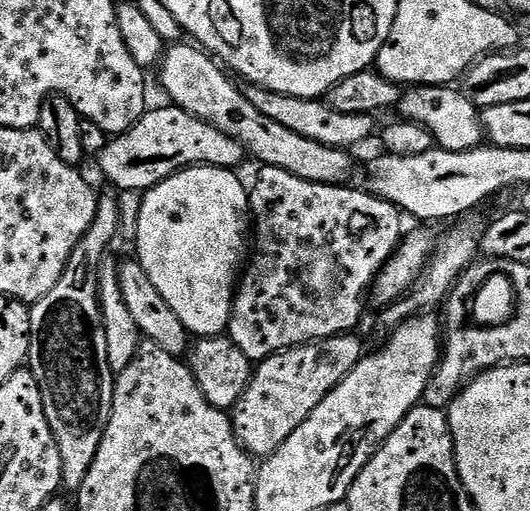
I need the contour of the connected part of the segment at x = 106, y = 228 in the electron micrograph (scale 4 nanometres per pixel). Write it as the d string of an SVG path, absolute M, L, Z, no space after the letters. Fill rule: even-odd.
M102 195L97 202L97 213L89 227L89 233L75 246L65 267L65 273L59 278L55 290L38 300L31 308L31 350L29 351L28 371L33 373L35 382L39 382L39 390L43 394L43 410L47 414L47 422L59 446L60 457L63 458L63 474L61 483L66 489L76 490L83 486L83 478L87 478L87 470L91 470L91 462L95 462L95 454L99 454L99 442L103 442L103 434L107 430L107 422L113 409L113 385L115 373L107 358L107 334L101 322L101 281L97 279L97 269L107 258L105 252L113 239L118 239L121 226L121 206L116 195Z

